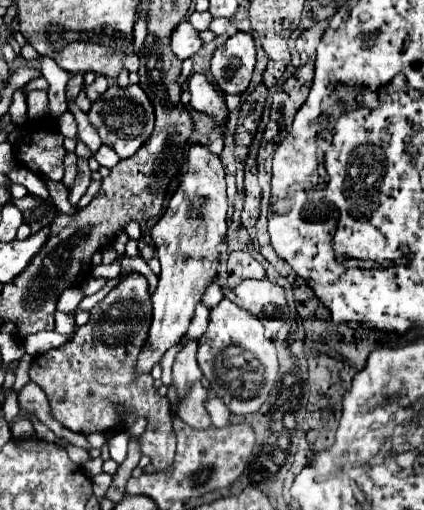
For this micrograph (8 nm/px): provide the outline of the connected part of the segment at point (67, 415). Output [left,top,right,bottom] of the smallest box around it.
[28,273,176,473]

